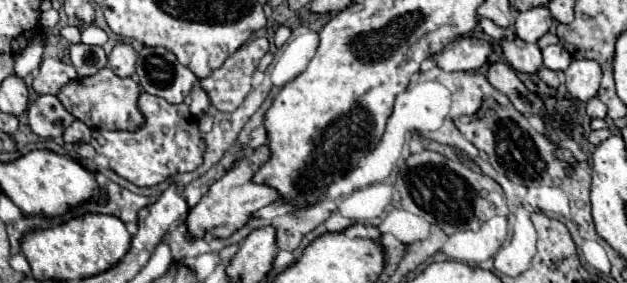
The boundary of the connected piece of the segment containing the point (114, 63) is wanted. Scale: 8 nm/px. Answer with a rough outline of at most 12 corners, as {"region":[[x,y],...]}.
{"region":[[119,42],[109,54],[109,68],[129,78],[135,74],[137,52]]}

